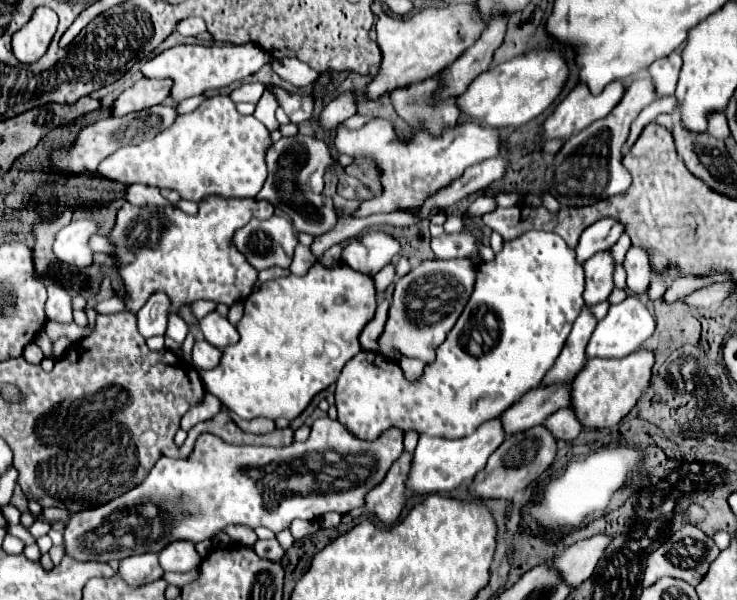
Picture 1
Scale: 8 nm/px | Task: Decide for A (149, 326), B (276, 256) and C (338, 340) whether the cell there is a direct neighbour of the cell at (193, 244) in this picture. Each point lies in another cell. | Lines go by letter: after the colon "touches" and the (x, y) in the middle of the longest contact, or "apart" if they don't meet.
A: touches (152, 295)
B: touches (240, 250)
C: touches (248, 295)

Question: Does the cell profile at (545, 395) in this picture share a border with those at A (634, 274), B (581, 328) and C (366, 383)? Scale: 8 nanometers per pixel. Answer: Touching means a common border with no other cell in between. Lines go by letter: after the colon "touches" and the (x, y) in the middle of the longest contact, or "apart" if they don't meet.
A: apart
B: touches (555, 384)
C: touches (519, 398)

